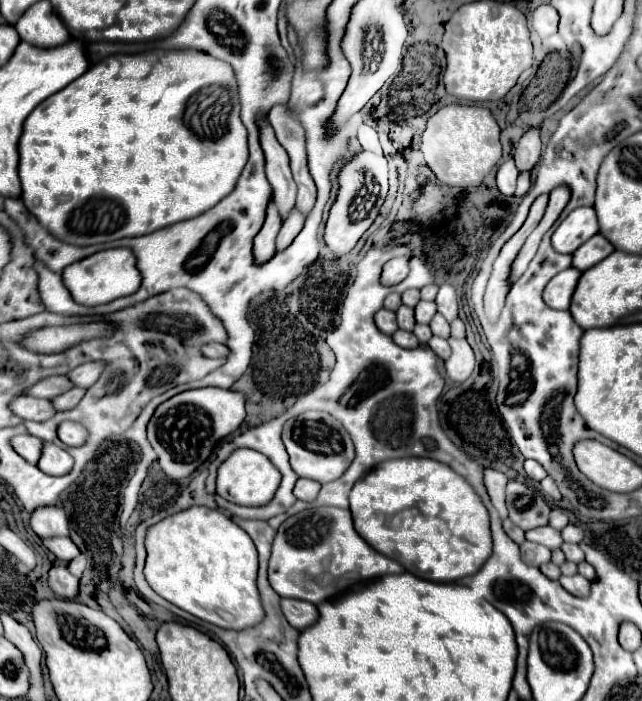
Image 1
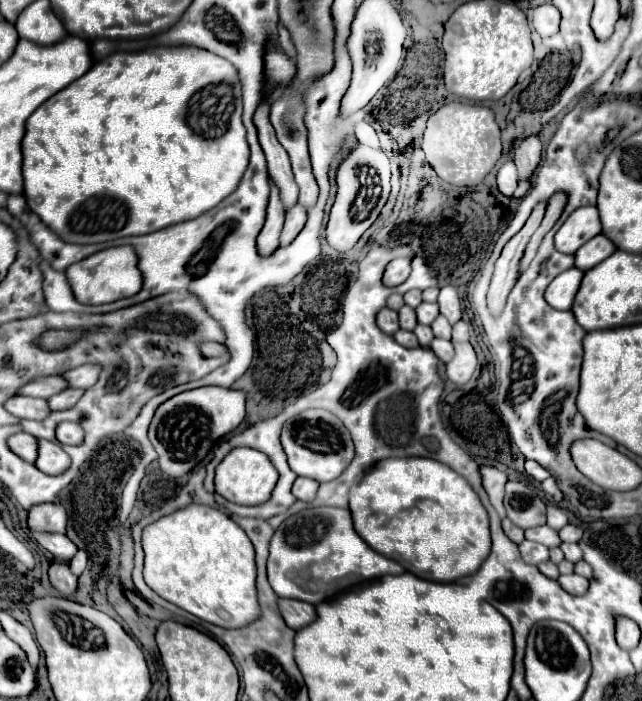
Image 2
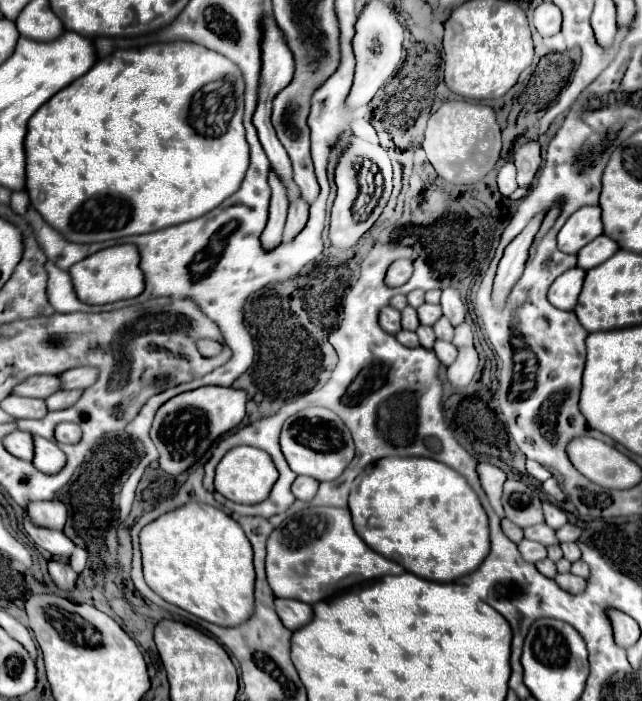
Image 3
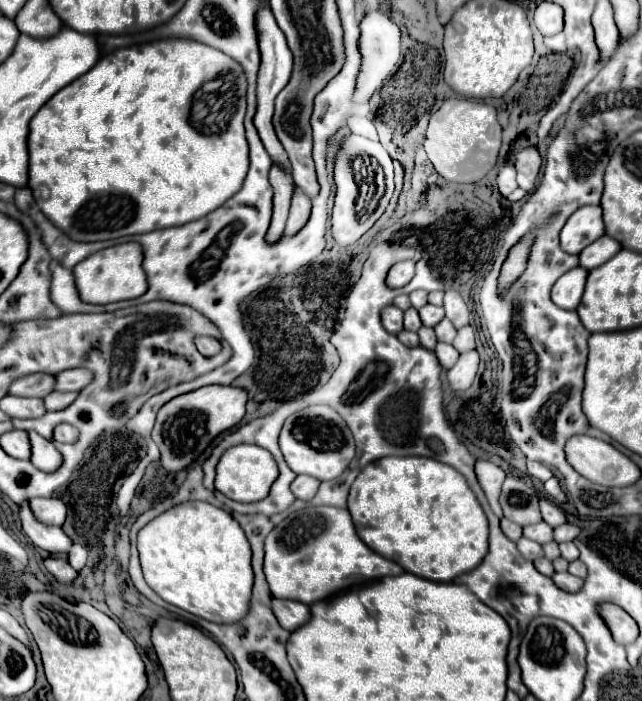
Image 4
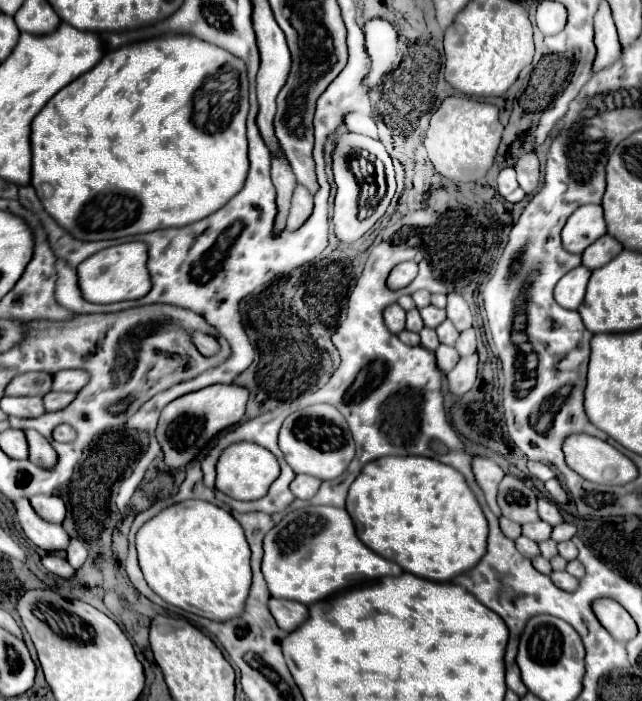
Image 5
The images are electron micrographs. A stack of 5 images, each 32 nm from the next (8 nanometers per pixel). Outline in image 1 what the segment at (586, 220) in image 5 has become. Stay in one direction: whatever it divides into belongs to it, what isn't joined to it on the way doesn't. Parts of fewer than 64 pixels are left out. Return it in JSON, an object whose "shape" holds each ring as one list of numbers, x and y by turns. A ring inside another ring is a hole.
{"shape":[[594,208,572,210,552,234,552,248,560,254,572,254,580,244,598,232]]}

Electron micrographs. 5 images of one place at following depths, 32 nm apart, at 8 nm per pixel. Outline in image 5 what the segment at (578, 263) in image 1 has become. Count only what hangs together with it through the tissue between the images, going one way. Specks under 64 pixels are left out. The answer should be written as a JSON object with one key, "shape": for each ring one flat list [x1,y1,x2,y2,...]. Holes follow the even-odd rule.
{"shape":[[604,234,604,236,600,236,600,240,596,240,594,244,590,244,590,246,582,252,582,266,590,268,590,270,600,268,600,266,604,266,608,260,612,260,614,256,618,256,620,252,622,252,622,244,620,244,616,238]]}

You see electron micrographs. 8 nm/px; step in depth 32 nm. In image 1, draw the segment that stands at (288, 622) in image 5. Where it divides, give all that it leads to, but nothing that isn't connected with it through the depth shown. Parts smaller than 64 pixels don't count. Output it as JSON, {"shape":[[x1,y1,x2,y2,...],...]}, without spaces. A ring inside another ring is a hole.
{"shape":[[282,598,280,602,282,606,282,612,286,616,286,620,298,628,298,630,304,630,312,624,316,624,318,620,318,610,314,604,310,602,300,602,300,600,292,600,292,598]]}

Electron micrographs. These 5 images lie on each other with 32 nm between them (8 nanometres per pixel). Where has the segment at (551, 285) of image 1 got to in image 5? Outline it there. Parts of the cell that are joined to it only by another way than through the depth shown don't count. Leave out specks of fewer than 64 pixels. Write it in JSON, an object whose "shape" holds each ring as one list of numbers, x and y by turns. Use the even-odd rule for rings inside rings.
{"shape":[[578,266,568,274,564,274,554,288,554,300,566,310,576,310,582,304,588,276,590,276,590,270,584,266]]}

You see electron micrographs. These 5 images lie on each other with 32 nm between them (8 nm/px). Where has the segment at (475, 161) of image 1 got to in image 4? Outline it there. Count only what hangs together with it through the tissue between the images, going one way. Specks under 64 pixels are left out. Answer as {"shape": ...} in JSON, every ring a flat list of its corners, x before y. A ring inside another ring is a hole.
{"shape":[[450,98,436,114,432,114,426,130,424,150,442,178,448,182,472,184,482,180,494,168,500,150,500,132,502,128,496,120,494,106,464,98]]}

